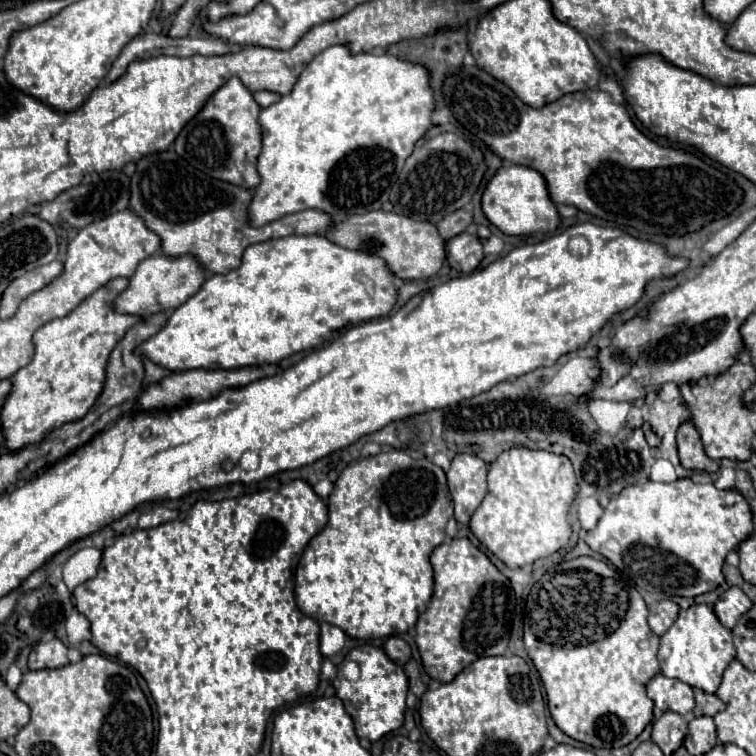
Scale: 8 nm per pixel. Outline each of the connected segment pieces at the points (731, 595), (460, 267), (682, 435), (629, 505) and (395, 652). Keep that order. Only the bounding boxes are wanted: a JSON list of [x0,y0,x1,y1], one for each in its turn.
[[715,587,753,629],[447,233,483,273],[677,421,720,472],[585,479,753,597],[383,637,411,665]]

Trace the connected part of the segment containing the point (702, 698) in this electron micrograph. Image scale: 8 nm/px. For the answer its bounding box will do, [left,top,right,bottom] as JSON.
[695,689,725,715]

